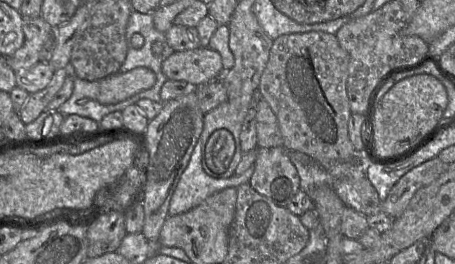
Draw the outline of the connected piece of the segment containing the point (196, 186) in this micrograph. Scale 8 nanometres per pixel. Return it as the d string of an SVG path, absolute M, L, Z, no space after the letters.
M197 142L189 163L182 173L169 205L169 216L185 213L200 205L207 197L225 188L237 188L249 183L254 164L241 175L217 179L209 176L202 166L202 143Z

